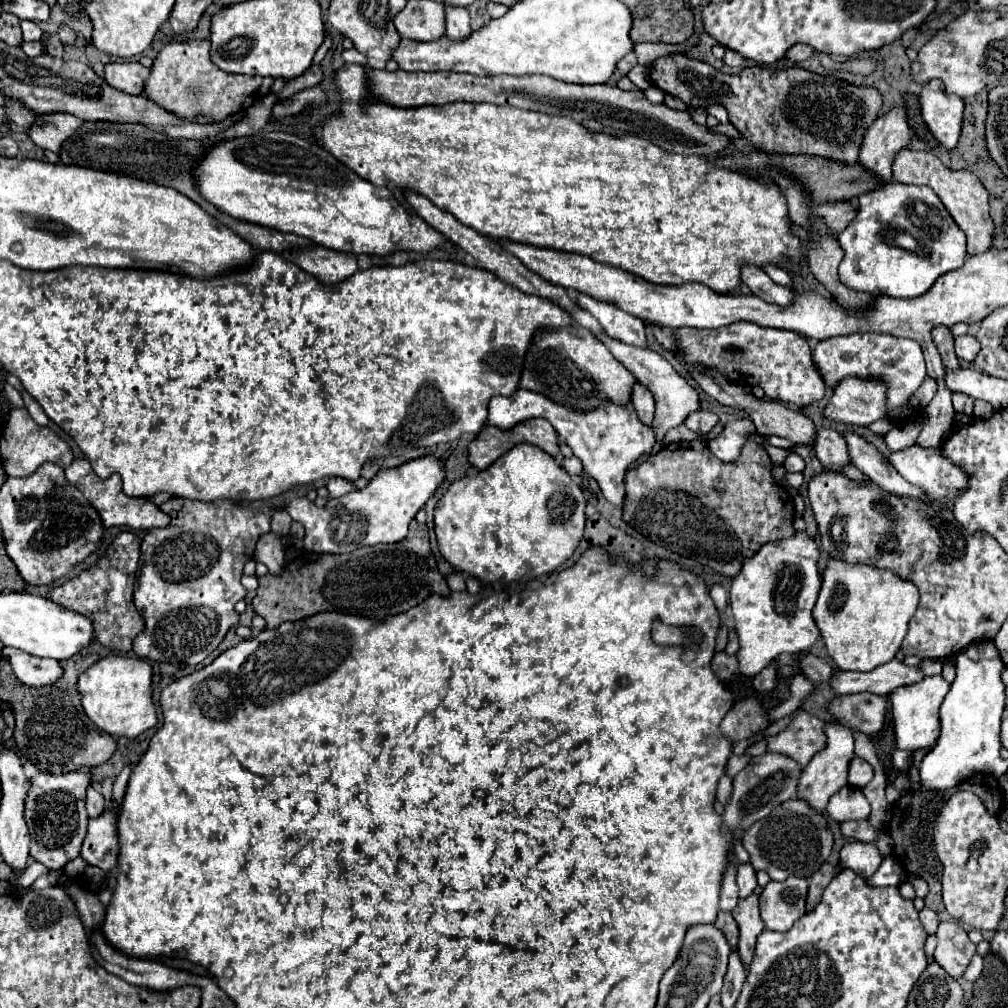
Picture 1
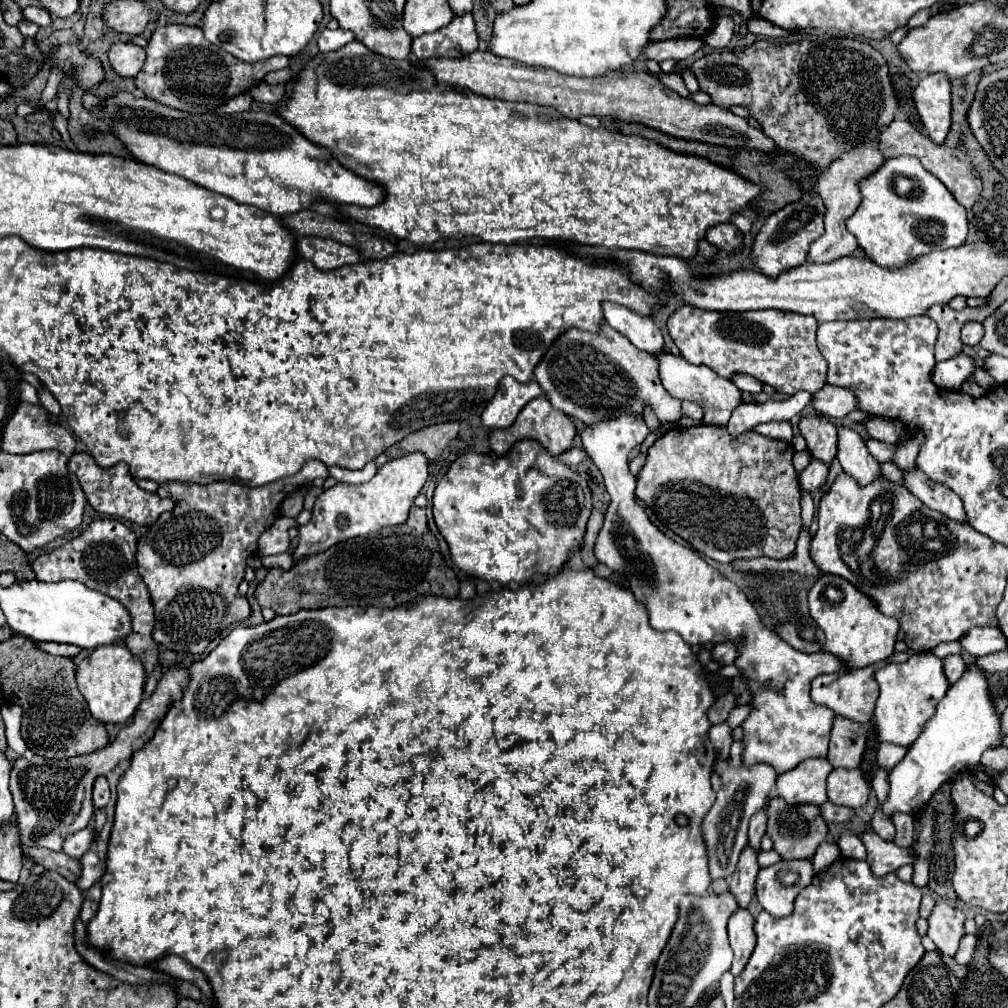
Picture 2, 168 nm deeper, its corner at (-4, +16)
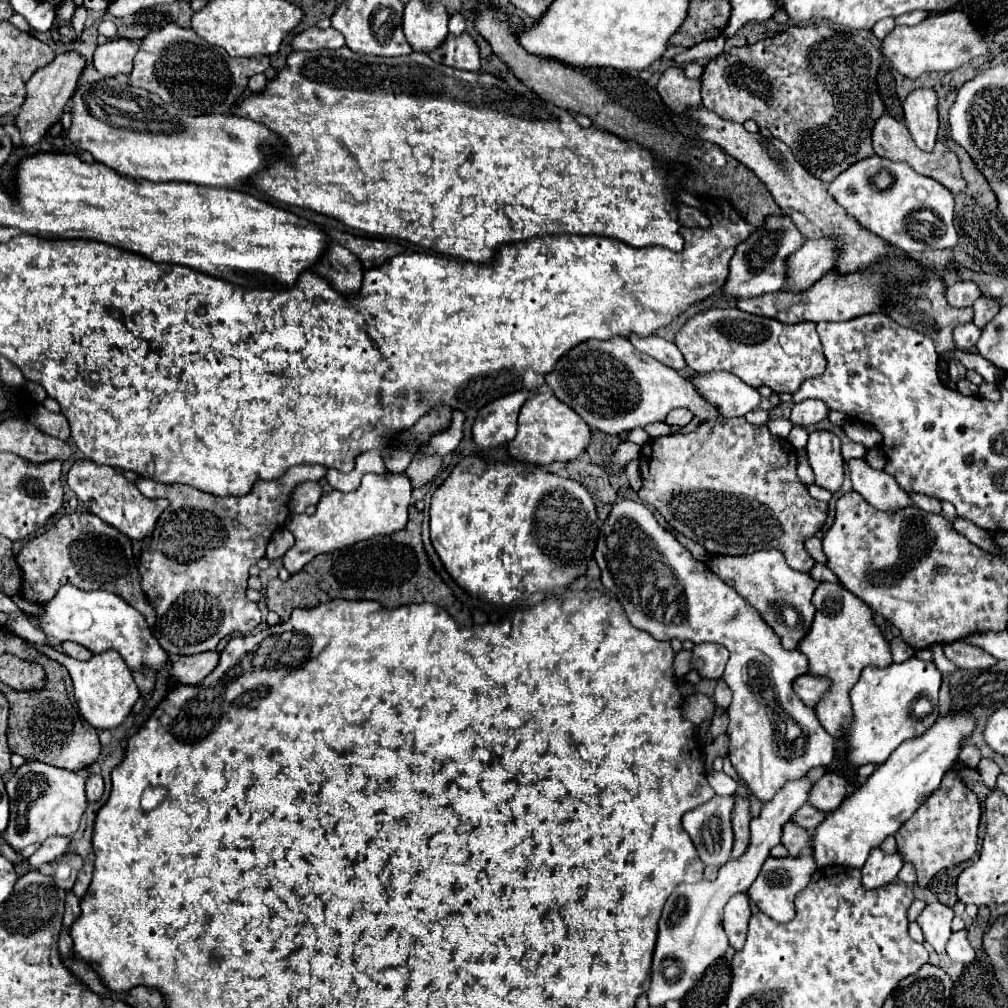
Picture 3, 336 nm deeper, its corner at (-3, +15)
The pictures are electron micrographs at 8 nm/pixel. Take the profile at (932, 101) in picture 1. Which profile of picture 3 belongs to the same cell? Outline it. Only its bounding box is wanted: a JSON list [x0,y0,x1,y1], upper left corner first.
[903,89,939,151]

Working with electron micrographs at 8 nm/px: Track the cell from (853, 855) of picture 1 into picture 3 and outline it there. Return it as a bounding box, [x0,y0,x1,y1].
[863,849,903,889]

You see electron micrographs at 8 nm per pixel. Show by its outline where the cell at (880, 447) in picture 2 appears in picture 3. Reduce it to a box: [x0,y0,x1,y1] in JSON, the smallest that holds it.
[841,441,867,459]

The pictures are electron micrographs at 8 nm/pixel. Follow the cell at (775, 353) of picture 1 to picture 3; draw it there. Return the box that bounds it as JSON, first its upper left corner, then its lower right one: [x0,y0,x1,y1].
[675,307,825,393]

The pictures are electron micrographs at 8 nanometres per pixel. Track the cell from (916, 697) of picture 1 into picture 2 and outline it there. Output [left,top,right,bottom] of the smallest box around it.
[872,652,948,746]

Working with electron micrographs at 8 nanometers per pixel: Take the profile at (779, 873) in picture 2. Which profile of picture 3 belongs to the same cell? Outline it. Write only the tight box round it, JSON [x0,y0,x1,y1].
[749,855,817,923]

